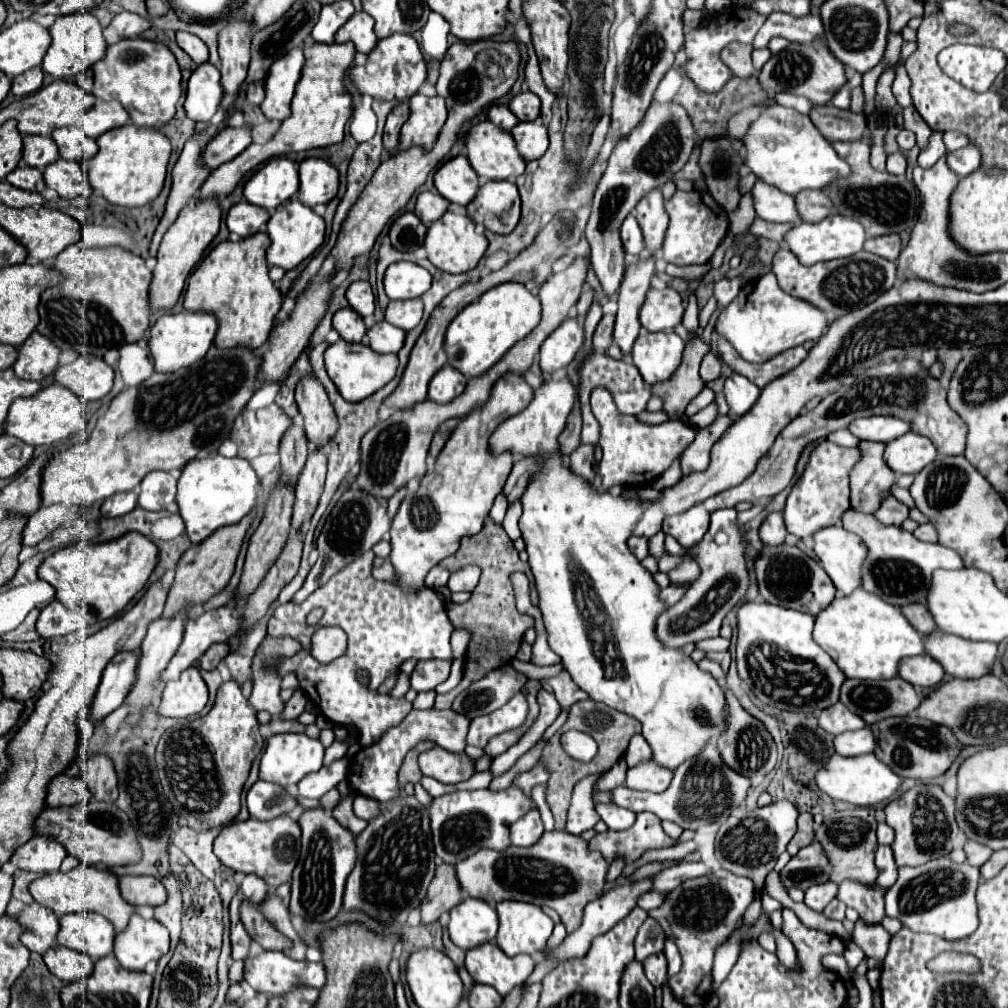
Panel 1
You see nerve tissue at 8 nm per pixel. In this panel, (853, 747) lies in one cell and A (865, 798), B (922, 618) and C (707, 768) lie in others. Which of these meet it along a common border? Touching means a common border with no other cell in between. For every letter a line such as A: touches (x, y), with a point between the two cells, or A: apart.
A: touches (854, 756)
B: apart
C: apart

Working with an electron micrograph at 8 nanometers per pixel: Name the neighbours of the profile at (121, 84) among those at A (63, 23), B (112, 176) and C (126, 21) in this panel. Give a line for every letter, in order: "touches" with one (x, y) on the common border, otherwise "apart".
A: touches (101, 57)
B: touches (143, 125)
C: touches (130, 38)

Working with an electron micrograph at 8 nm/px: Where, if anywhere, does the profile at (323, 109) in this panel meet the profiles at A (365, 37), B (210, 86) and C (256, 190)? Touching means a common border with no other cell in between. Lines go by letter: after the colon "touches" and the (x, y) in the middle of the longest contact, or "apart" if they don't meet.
A: touches (348, 41)
B: apart
C: touches (273, 157)

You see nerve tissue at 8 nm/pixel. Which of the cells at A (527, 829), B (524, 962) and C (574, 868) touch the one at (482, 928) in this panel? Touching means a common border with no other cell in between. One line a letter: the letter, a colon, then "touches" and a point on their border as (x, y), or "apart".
A: apart
B: touches (481, 945)
C: touches (481, 899)

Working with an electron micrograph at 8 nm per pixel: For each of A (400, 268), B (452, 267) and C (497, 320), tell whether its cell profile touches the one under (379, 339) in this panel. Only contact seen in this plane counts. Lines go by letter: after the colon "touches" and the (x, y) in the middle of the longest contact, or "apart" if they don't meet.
A: apart
B: apart
C: apart

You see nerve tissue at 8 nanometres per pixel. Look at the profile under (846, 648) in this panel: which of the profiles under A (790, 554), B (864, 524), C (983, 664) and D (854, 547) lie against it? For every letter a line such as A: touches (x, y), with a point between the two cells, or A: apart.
A: touches (826, 607)
B: touches (880, 597)
C: touches (925, 644)
D: touches (848, 594)

